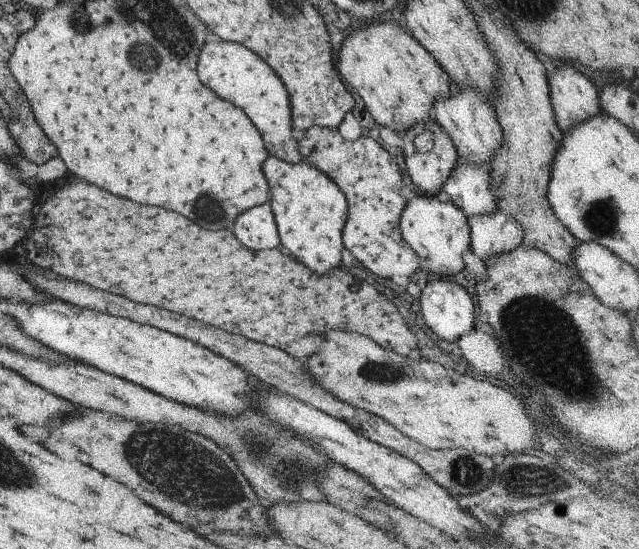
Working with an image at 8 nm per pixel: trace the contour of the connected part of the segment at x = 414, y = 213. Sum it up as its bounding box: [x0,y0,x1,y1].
[400,194,470,278]

